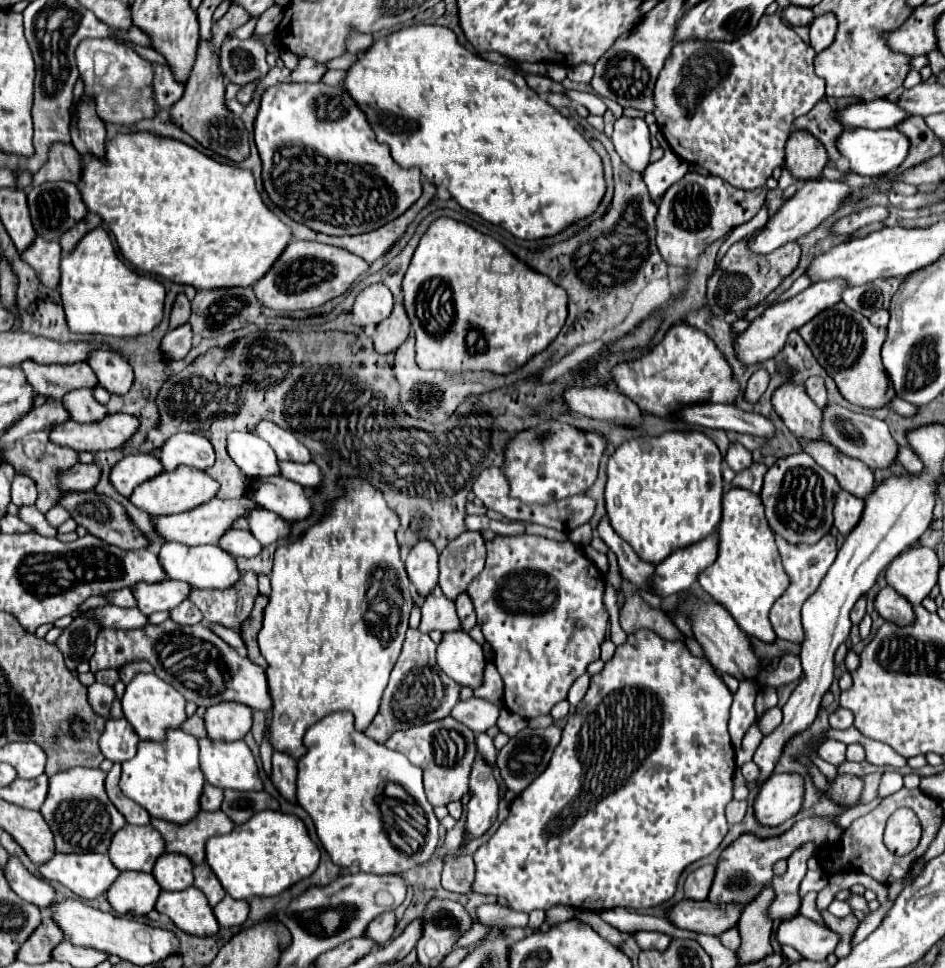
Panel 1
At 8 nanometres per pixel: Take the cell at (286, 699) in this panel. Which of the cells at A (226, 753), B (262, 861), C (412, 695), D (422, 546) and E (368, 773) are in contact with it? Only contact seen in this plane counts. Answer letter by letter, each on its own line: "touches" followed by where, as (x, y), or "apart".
A: apart
B: apart
C: touches (388, 679)
D: touches (407, 575)
E: touches (321, 719)

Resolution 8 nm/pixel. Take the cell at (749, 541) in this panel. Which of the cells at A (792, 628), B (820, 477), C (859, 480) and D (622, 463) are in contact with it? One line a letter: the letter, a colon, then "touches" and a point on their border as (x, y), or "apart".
A: touches (784, 590)
B: touches (767, 519)
C: apart
D: touches (721, 510)

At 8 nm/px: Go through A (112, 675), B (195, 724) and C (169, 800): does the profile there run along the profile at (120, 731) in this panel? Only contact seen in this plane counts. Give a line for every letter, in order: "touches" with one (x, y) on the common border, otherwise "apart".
A: apart
B: apart
C: touches (134, 754)

